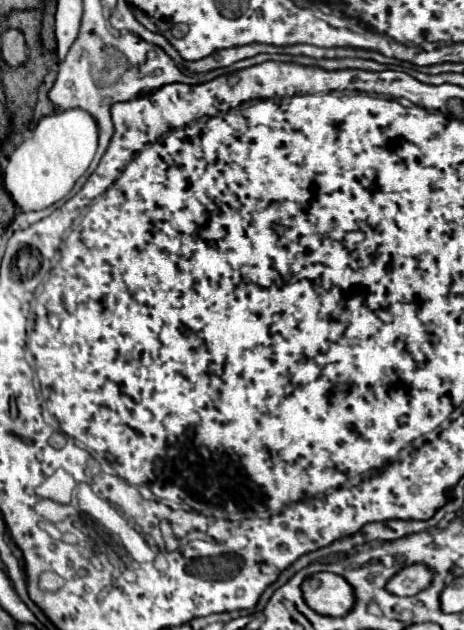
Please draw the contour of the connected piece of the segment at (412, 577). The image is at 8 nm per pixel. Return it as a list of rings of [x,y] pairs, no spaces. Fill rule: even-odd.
[[[414,564],[402,568],[396,576],[386,582],[386,590],[396,596],[414,596],[416,592],[424,590],[432,580],[432,570],[424,564]]]

